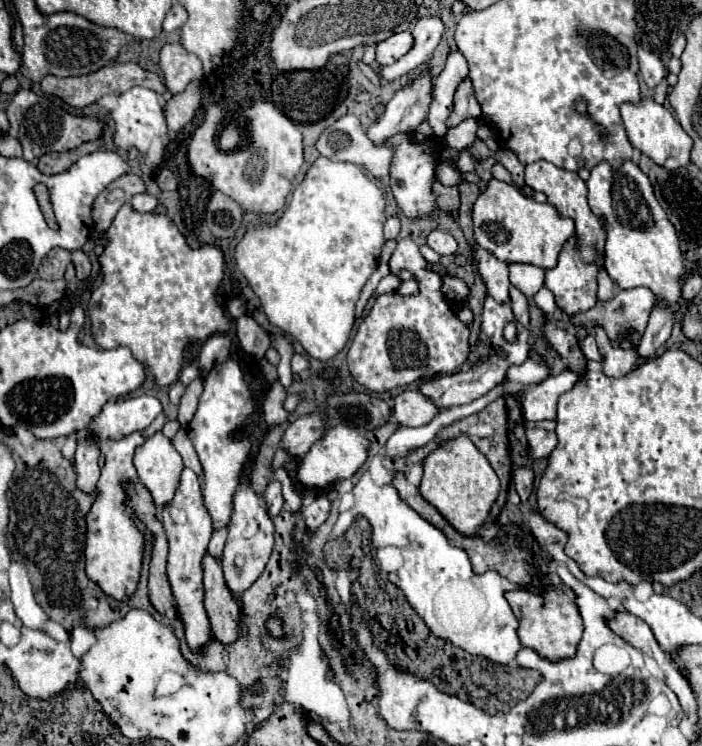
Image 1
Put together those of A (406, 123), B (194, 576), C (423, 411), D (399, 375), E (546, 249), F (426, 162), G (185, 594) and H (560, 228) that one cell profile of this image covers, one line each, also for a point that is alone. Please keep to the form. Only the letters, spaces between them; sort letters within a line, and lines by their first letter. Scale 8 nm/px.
A
B G
C
D
E H
F

